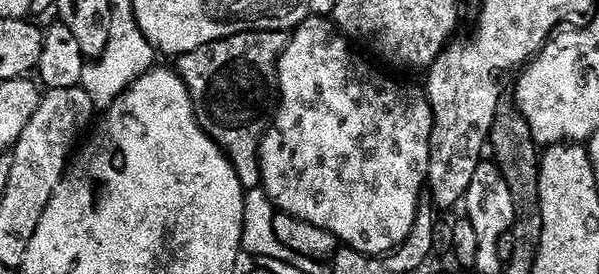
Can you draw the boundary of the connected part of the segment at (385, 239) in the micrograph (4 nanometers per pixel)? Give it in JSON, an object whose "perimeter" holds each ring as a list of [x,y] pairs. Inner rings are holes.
{"perimeter":[[[328,16],[309,17],[303,24],[298,25],[292,36],[286,40],[277,72],[279,108],[268,133],[261,141],[261,184],[266,195],[280,212],[293,216],[295,220],[305,220],[315,227],[323,228],[324,231],[331,231],[342,246],[365,253],[369,257],[380,257],[392,253],[402,245],[413,230],[417,218],[417,203],[421,200],[429,179],[433,112],[424,88],[417,86],[416,89],[413,85],[400,85],[395,78],[373,69],[372,63],[364,61],[352,47],[354,48],[350,38],[346,37]]]}

